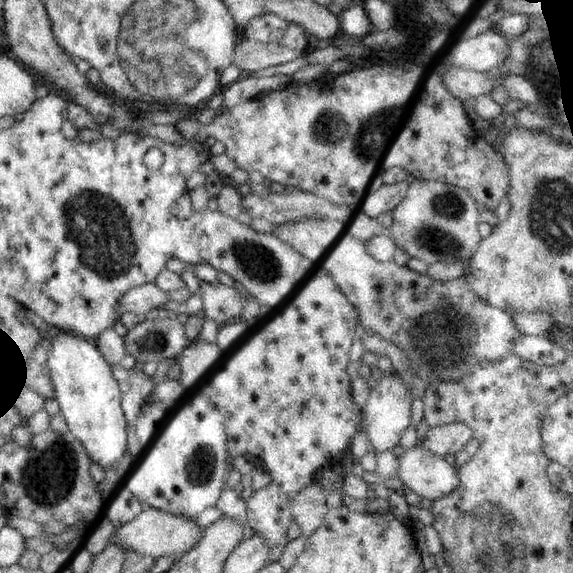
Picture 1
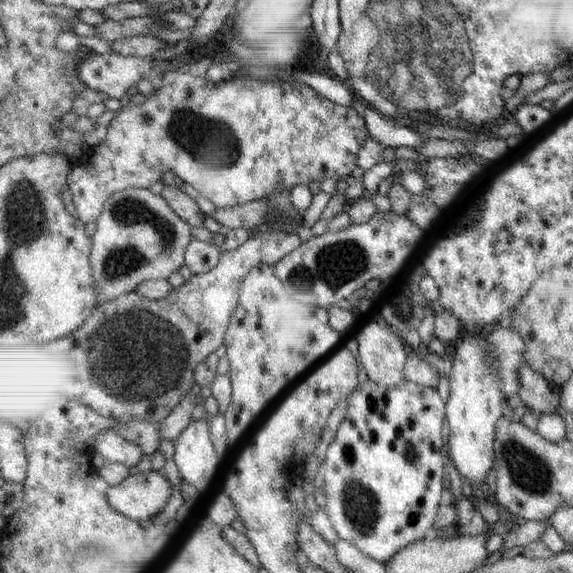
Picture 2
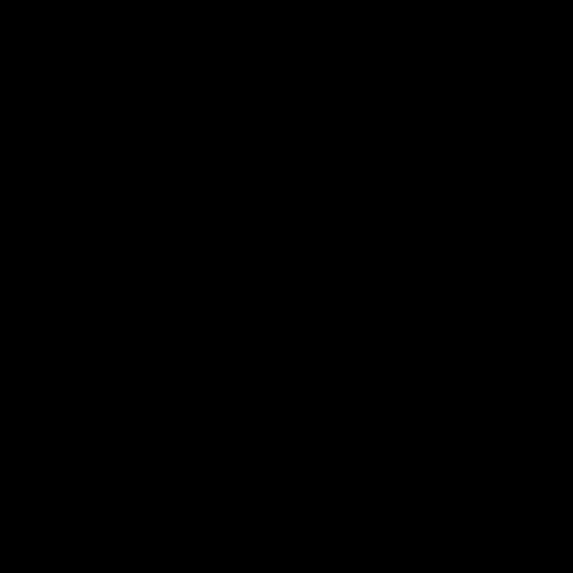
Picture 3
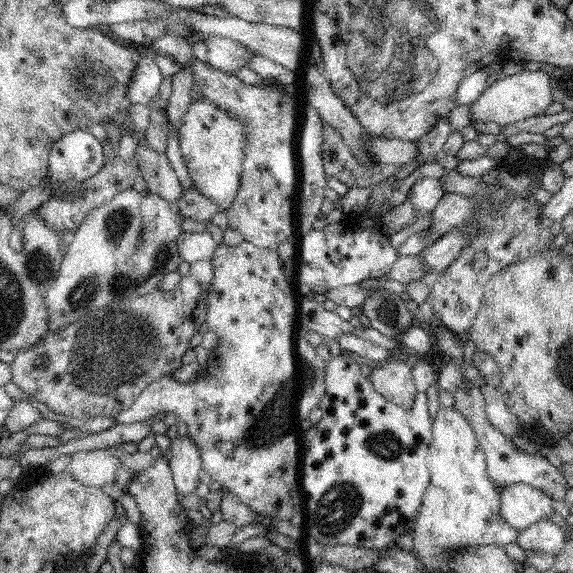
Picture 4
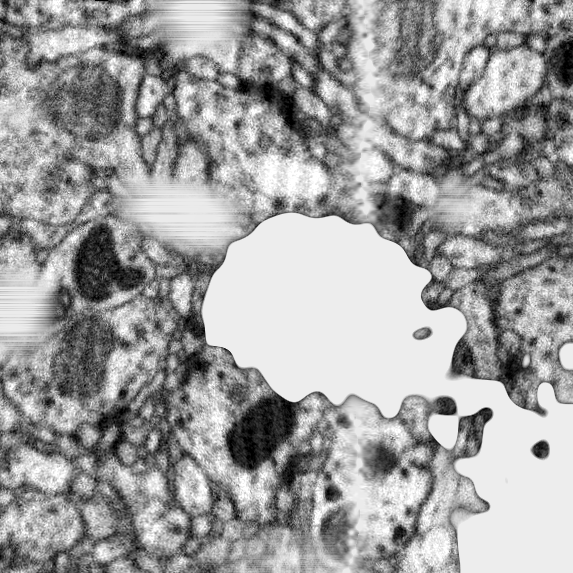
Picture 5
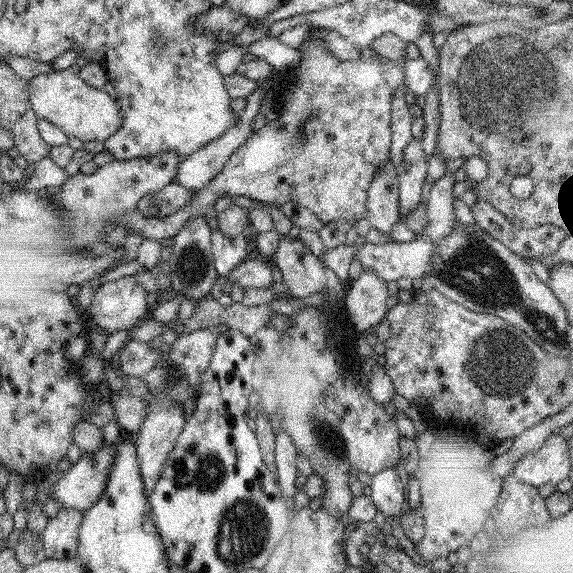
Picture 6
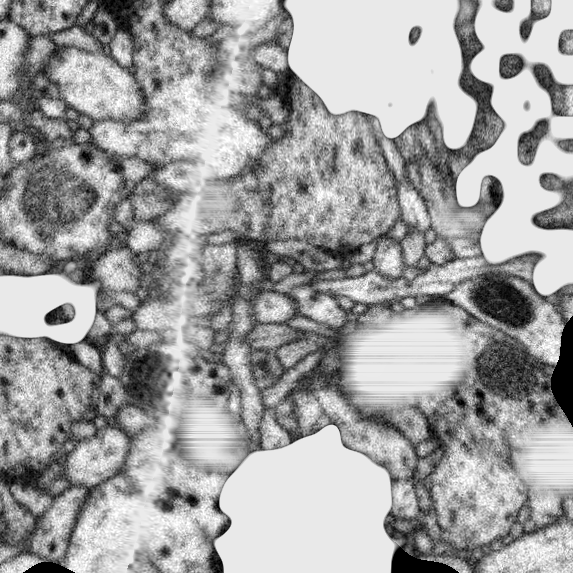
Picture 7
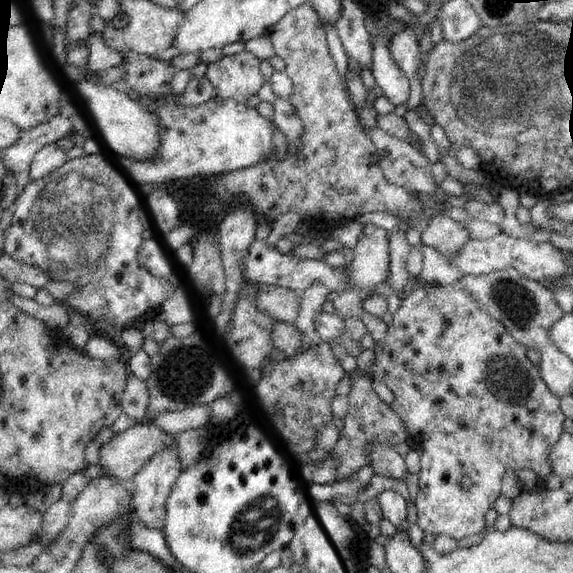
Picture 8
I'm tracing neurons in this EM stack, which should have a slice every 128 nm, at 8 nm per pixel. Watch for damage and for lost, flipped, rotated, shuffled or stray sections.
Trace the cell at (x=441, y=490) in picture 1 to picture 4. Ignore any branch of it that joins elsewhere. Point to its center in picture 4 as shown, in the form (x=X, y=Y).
(x=92, y=468)

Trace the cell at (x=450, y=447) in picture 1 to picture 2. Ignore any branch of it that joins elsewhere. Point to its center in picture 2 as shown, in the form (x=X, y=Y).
(x=115, y=449)

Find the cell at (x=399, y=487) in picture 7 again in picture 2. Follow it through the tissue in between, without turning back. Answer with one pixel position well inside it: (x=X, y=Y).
(x=194, y=456)

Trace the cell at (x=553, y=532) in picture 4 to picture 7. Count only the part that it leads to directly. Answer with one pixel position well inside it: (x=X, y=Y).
(x=49, y=541)

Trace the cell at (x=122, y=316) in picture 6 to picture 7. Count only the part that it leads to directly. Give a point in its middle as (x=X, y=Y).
(x=117, y=271)

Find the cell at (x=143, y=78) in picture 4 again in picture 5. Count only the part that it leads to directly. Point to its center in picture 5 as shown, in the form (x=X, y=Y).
(x=153, y=91)

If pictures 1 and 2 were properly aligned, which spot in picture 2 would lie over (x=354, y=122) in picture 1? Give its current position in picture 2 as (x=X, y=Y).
(x=237, y=120)

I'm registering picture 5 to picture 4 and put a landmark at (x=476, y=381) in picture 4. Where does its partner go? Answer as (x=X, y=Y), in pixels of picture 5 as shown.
(x=506, y=363)

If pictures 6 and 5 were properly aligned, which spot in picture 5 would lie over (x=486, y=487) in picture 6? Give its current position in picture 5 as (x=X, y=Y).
(x=69, y=491)

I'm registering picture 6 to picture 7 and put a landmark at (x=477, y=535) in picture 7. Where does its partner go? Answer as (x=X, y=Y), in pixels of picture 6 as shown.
(x=454, y=533)

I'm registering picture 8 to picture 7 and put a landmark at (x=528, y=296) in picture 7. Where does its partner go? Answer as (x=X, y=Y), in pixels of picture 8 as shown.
(x=526, y=284)

